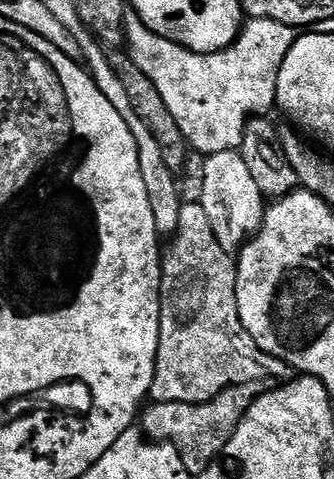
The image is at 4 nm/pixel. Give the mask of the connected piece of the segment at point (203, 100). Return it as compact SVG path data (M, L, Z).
M260 18L238 37L236 43L219 52L195 52L186 48L176 39L157 40L153 44L151 60L161 73L171 80L180 92L180 99L189 103L189 116L197 123L197 132L193 136L192 147L206 157L213 158L223 152L240 149L245 140L245 131L249 128L249 119L265 112L277 100L277 83L281 80L281 67L286 67L297 43L298 33L292 27L278 20Z

